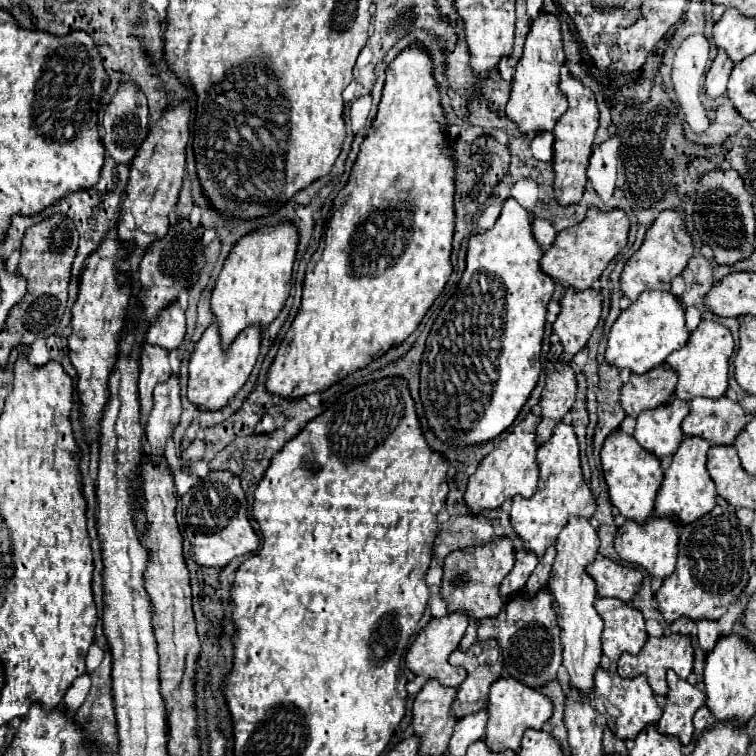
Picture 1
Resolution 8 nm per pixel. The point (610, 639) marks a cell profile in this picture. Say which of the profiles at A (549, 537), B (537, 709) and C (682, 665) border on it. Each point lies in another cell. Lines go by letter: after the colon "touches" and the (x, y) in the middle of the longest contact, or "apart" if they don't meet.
A: apart
B: apart
C: touches (632, 653)

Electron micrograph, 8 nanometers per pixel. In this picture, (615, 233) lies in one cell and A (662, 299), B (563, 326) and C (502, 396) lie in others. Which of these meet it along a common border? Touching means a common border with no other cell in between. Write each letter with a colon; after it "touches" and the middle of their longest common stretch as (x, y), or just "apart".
A: apart
B: touches (579, 289)
C: touches (543, 270)

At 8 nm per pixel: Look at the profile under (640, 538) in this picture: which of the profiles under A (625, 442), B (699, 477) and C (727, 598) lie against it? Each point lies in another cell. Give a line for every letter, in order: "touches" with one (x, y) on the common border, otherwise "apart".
A: touches (638, 521)
B: touches (667, 516)
C: touches (677, 553)

